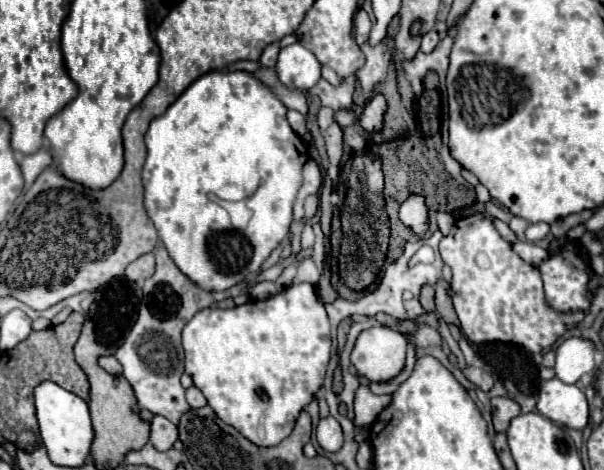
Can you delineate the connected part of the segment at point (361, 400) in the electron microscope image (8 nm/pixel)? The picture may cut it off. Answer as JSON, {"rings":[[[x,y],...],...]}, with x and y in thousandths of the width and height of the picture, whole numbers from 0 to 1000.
{"rings":[[[598,806],[598,819],[588,840],[588,909],[591,909],[591,938],[608,934],[604,904],[614,904],[624,891],[624,879],[644,862],[647,840],[621,840],[608,828],[608,811]]]}

